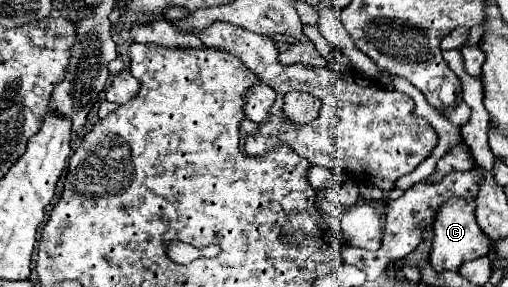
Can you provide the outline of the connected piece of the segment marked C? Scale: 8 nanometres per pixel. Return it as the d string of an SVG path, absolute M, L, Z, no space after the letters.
M457 197L457 201L447 201L447 205L443 205L437 211L437 221L433 229L435 229L435 239L431 243L429 263L433 265L435 271L457 271L463 261L487 255L491 249L489 237L479 229L475 221L473 201L461 201L461 197Z

